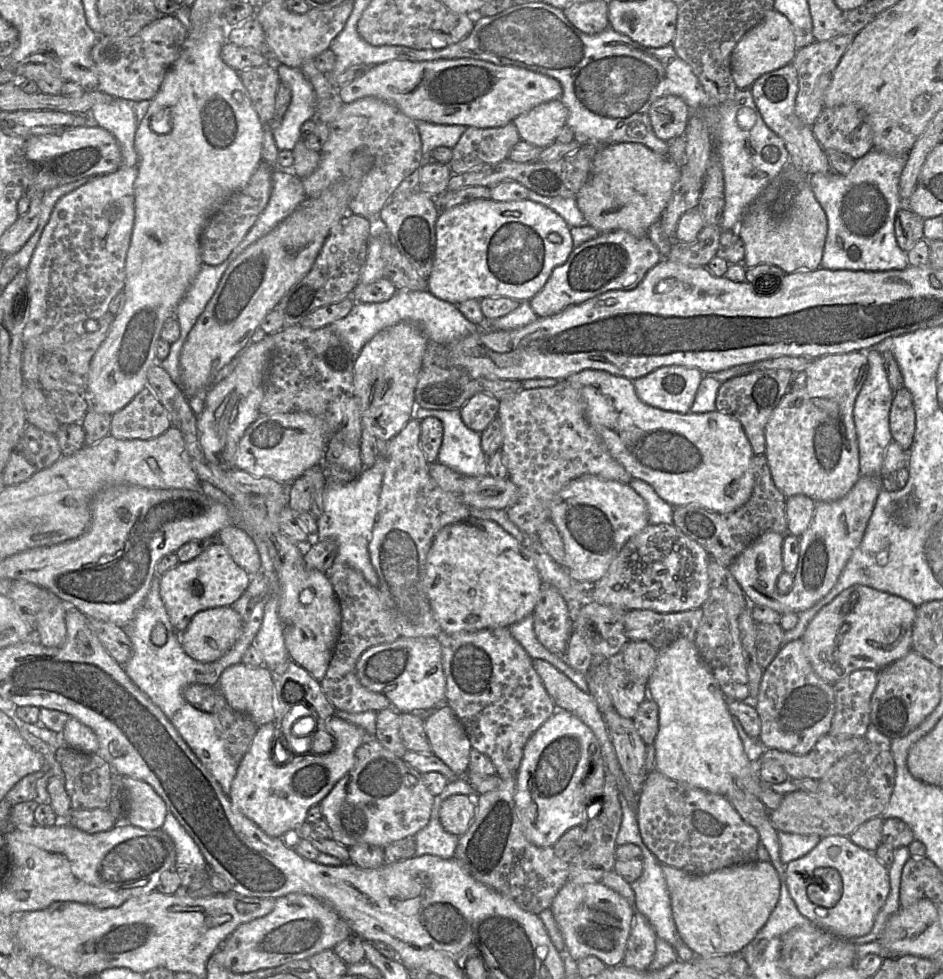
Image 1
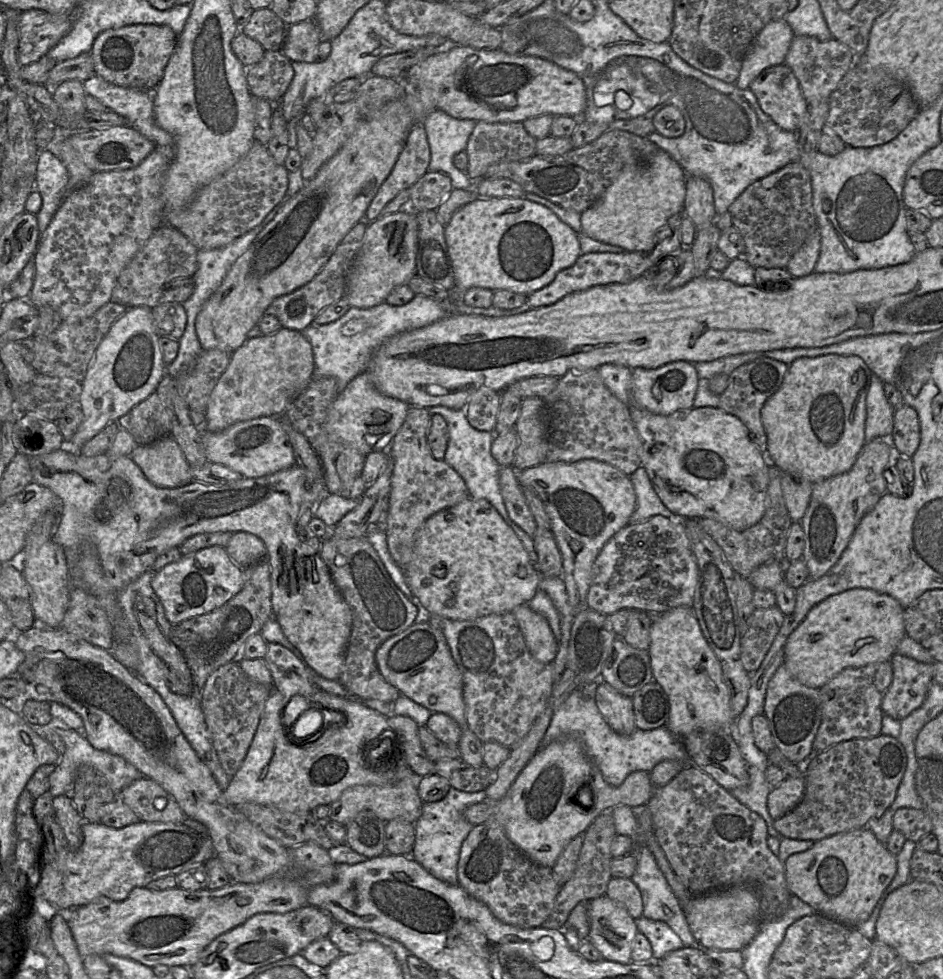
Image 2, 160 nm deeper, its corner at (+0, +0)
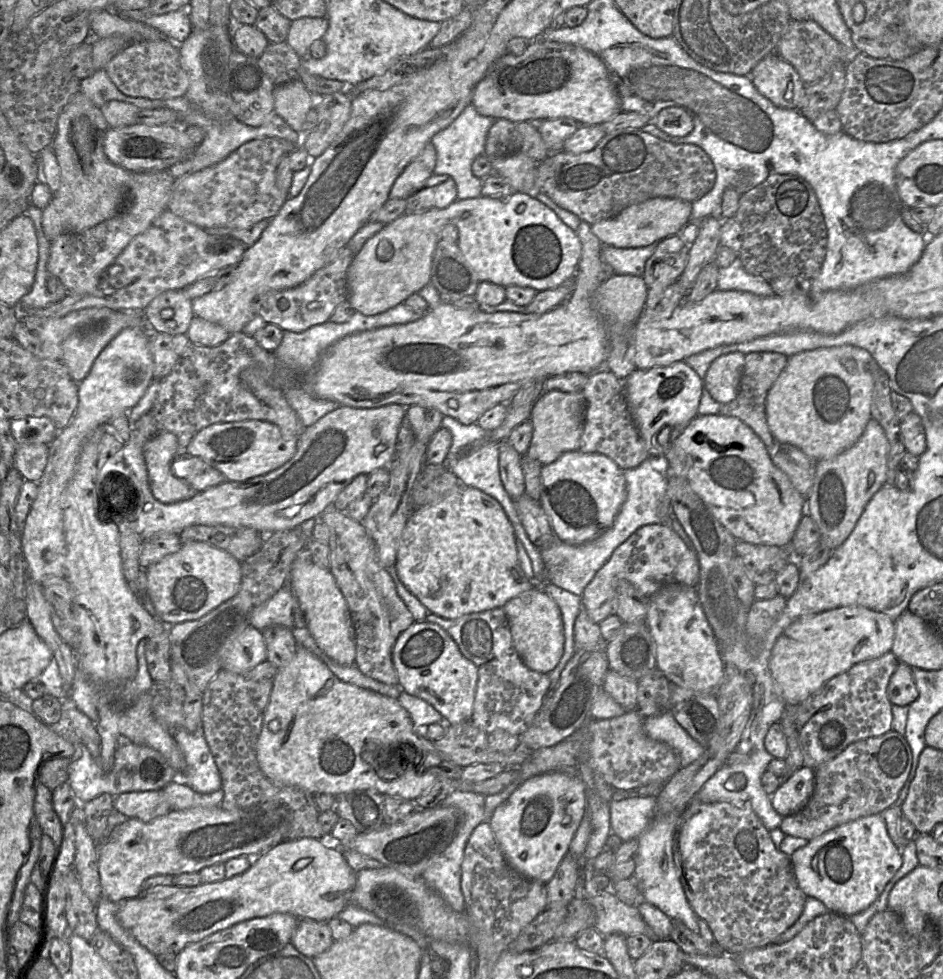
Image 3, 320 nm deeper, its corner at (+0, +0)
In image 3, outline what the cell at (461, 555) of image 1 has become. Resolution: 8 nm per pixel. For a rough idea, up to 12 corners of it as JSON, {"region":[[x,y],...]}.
{"region":[[492,496],[413,511],[400,581],[446,619],[537,586]]}

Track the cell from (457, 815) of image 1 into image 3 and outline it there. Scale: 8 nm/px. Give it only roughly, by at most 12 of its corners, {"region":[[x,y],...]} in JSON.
{"region":[[578,776],[523,781],[488,823],[508,863],[547,884],[586,804]]}

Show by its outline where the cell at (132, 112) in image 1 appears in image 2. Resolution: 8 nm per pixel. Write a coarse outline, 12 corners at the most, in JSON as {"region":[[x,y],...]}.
{"region":[[95,74],[85,93],[156,146],[173,136],[155,121],[154,90],[120,87]]}

